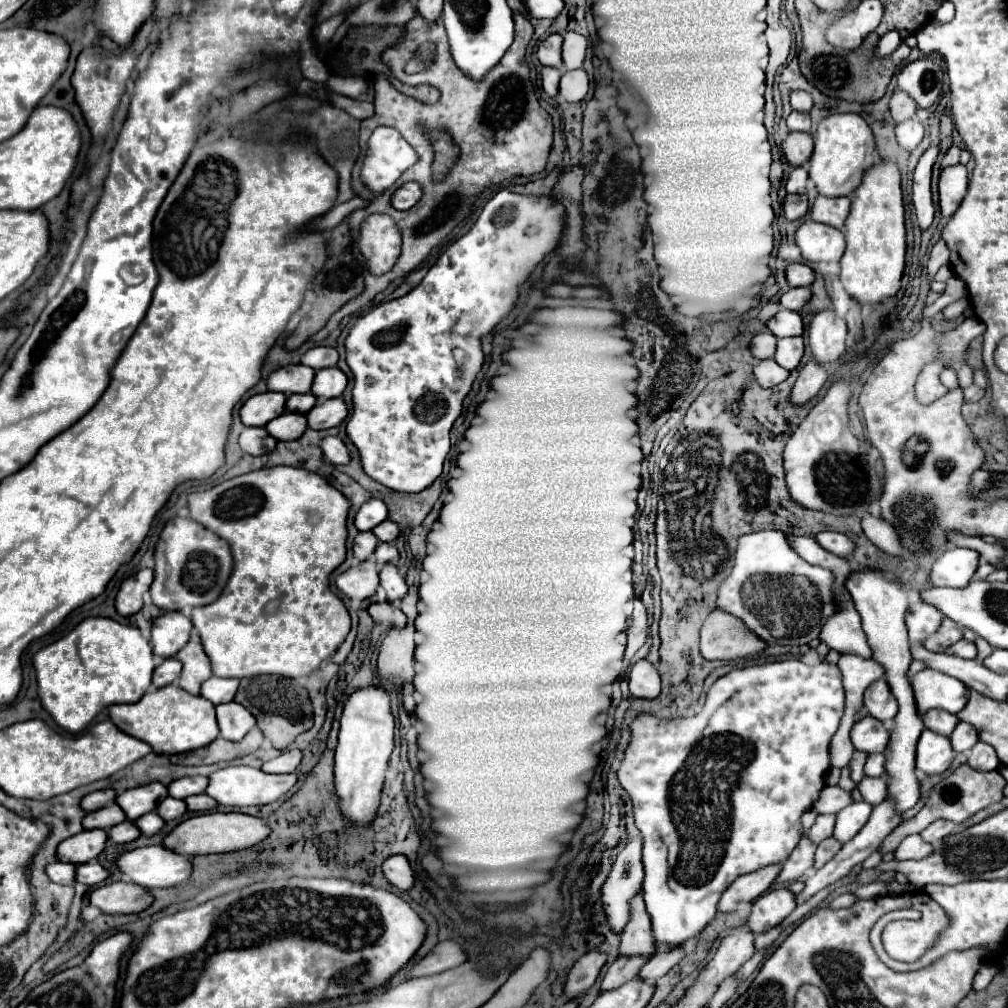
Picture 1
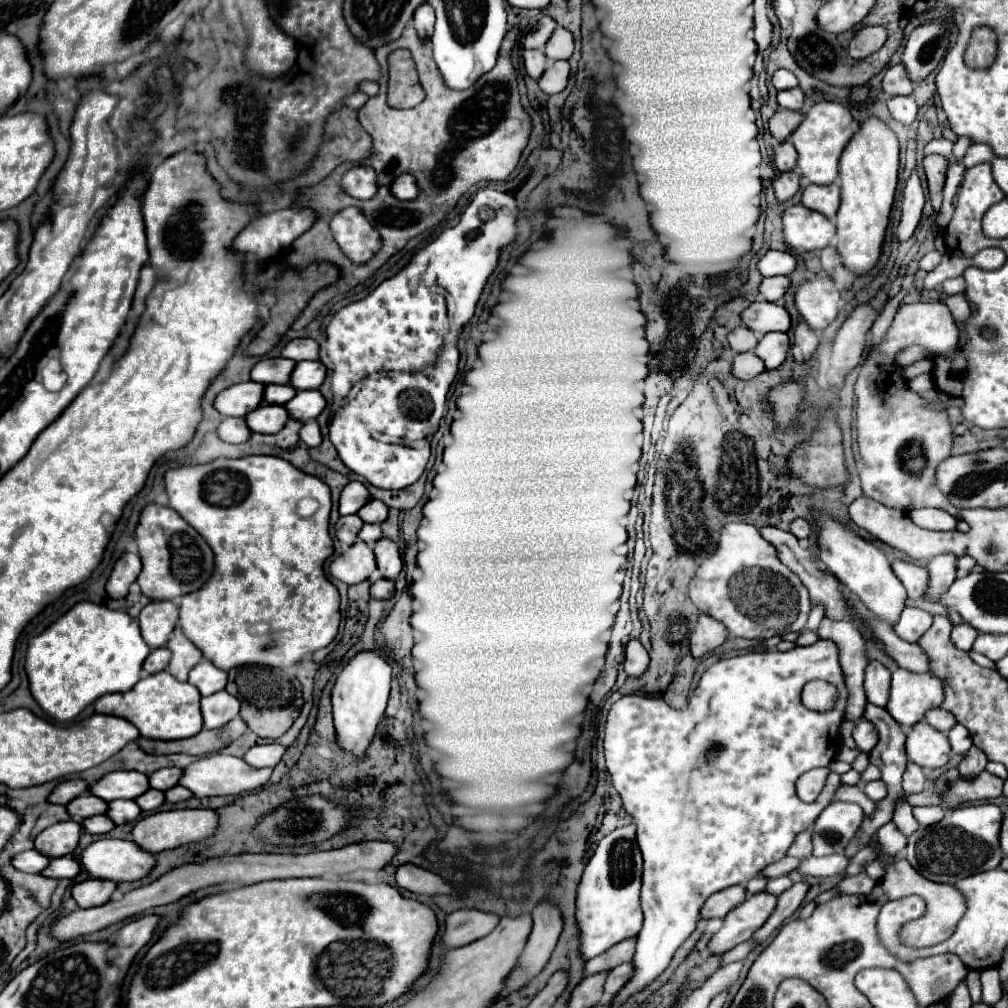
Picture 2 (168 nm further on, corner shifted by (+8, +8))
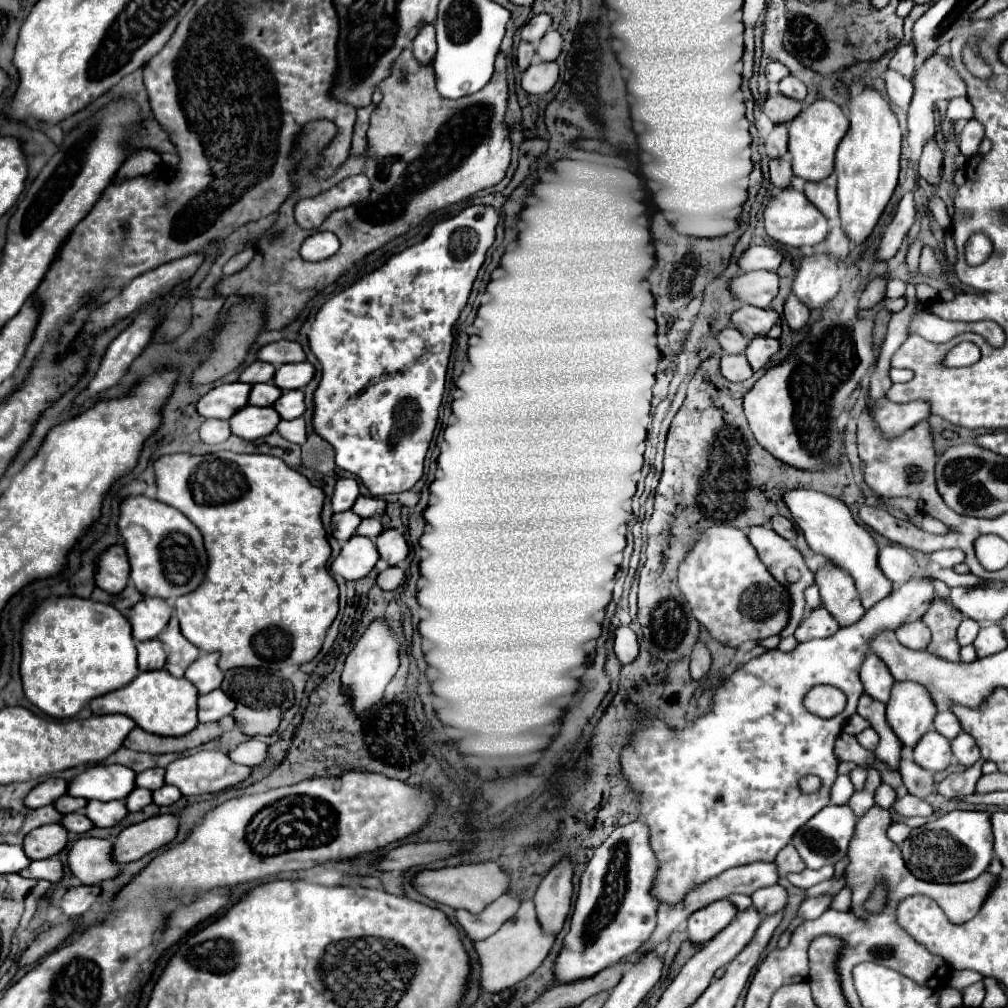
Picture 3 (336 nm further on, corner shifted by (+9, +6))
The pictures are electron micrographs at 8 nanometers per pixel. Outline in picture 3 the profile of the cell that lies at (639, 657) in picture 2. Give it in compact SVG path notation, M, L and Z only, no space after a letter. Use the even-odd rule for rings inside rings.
M619 625L615 629L615 637L613 637L613 651L617 655L617 659L625 665L631 663L637 655L639 655L639 643L637 643L637 635L633 633L633 629L629 625Z

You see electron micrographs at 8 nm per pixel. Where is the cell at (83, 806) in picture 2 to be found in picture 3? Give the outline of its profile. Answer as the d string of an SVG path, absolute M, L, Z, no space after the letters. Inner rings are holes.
M65 795L65 797L59 797L53 807L59 811L59 813L73 813L73 811L83 811L85 807L85 799L77 799L77 797L71 797L71 795Z

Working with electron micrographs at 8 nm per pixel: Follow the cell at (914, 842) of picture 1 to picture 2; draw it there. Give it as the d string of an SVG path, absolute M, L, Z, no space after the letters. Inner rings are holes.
M902 803L902 805L896 809L892 821L896 823L898 831L900 831L902 835L906 835L906 837L910 837L910 835L920 827L918 821L914 819L914 815L912 815L912 807L910 807L908 803Z

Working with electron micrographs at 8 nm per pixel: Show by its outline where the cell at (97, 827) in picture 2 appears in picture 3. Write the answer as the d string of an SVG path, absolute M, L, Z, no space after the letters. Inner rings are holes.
M67 813L61 819L61 825L71 833L85 833L93 827L93 823L83 813Z

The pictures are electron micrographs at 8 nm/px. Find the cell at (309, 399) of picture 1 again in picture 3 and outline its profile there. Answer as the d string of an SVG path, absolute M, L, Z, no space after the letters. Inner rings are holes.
M265 383L265 385L253 385L251 391L249 391L249 405L255 405L255 407L271 407L277 397L281 397L281 389L277 389L275 385L271 383Z

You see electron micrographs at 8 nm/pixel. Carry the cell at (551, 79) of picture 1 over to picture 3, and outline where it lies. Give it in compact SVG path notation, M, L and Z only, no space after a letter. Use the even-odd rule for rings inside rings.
M521 41L519 47L517 47L517 65L521 71L525 71L529 65L531 65L531 59L535 55L537 47L533 43L527 43L527 41Z

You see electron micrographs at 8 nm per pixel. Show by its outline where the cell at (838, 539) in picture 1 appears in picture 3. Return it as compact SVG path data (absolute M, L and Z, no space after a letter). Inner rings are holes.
M781 515L773 517L773 519L769 521L769 527L771 527L777 535L781 535L783 539L787 539L787 541L795 541L795 539L797 539L797 531L795 531L793 523L791 523L789 519L781 517Z

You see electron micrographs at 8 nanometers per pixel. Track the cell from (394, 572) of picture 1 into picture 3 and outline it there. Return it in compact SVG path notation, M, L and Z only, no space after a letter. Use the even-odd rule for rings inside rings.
M385 529L377 539L375 539L379 555L389 563L389 565L399 565L401 561L407 559L409 555L409 545L407 539L401 531L397 529Z

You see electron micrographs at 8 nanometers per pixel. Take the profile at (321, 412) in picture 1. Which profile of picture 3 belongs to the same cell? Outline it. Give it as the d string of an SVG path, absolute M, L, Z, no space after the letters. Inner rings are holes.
M283 391L281 397L273 403L273 409L281 415L281 419L297 419L305 411L303 403L303 391Z

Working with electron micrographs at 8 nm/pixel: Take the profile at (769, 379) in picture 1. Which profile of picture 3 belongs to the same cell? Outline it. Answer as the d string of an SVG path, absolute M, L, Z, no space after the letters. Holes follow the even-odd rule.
M723 355L721 357L721 375L729 381L745 381L753 375L753 369L745 355Z

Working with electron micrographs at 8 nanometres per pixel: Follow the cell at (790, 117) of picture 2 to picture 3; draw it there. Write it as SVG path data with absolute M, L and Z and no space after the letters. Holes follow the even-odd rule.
M769 91L763 103L763 113L767 113L773 123L789 123L797 117L797 113L801 113L801 109L803 107L799 101L793 101L791 97L781 97L781 93L775 91Z

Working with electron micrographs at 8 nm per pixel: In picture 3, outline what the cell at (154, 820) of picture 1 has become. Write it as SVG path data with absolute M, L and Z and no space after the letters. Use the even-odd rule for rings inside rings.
M89 801L89 805L85 805L85 815L89 817L89 821L93 821L95 827L113 827L127 813L129 811L123 801L109 801L109 803Z

